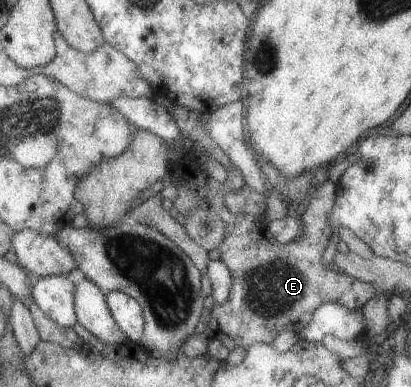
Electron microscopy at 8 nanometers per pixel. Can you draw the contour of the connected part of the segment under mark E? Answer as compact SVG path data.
M230 165L226 170L224 183L218 183L208 178L208 190L205 191L208 206L220 217L224 223L224 241L215 247L215 256L228 267L232 275L232 283L228 293L228 299L220 305L213 305L208 321L207 333L209 336L219 339L228 350L235 347L250 347L253 343L263 343L271 345L273 339L282 332L294 332L297 334L302 328L306 327L314 310L319 305L326 302L340 303L346 309L360 309L366 301L374 297L377 293L368 283L359 279L354 279L349 275L326 268L321 264L322 251L333 234L330 225L328 225L328 212L334 205L336 185L330 180L323 182L317 188L313 189L306 205L298 215L305 222L304 228L300 229L300 234L296 239L288 243L280 243L270 237L266 231L266 225L263 218L257 218L251 215L234 215L224 207L224 193L236 189L242 189L245 183L242 174L234 165Z

